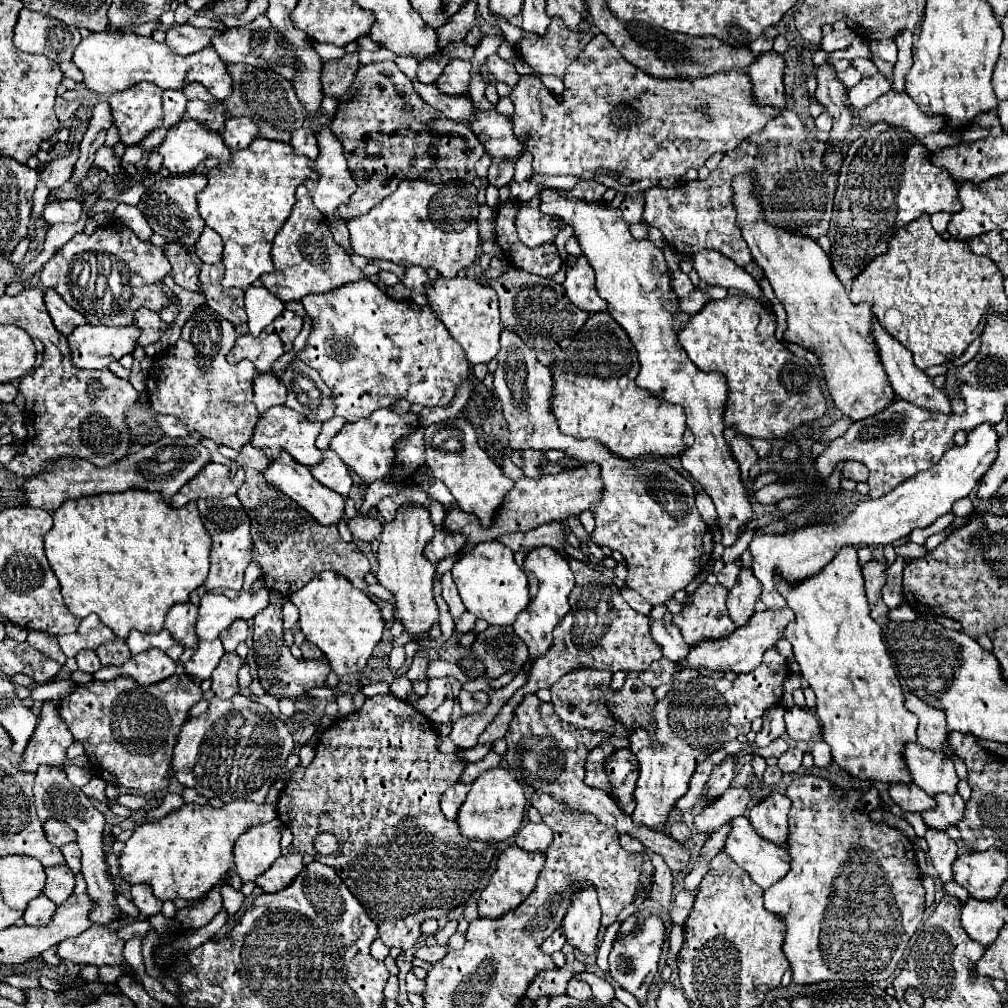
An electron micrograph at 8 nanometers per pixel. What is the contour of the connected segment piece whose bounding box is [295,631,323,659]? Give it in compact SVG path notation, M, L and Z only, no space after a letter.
M295 631L295 645L303 651L305 659L319 659L319 657L323 657L323 653L315 645L311 645L301 631Z

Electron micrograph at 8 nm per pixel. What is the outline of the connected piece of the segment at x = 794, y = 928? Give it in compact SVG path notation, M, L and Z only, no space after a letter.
M797 775L787 787L787 797L793 801L787 841L791 871L763 893L763 907L785 921L787 933L781 949L797 985L889 979L925 911L925 889L909 837L887 823L873 823L865 813L853 813L855 803L863 795L861 791L845 791L845 801L837 801L833 793L833 785L819 775Z

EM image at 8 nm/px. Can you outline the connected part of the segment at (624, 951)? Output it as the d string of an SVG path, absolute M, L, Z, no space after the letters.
M647 915L641 921L641 927L627 937L619 939L613 943L611 955L609 955L609 975L613 977L615 983L619 983L625 991L633 993L639 1003L645 1001L647 997L647 987L657 975L659 969L659 957L661 957L661 947L665 943L665 923L659 915Z

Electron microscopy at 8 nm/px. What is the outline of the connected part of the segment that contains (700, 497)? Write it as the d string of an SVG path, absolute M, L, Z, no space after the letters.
M701 491L701 493L695 495L695 503L697 503L697 509L699 509L703 521L705 521L707 525L713 525L713 523L717 521L717 513L715 513L715 505L713 505L711 497Z

